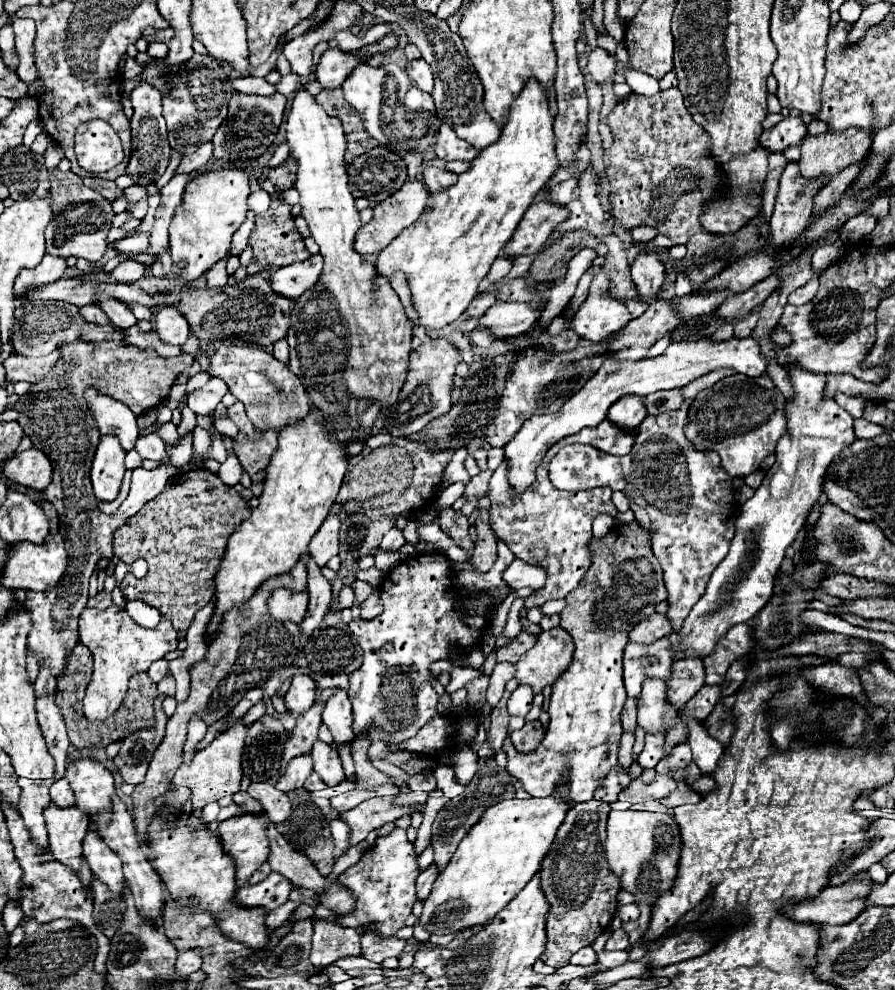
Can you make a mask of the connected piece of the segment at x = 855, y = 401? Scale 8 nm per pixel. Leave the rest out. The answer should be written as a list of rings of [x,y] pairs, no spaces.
[[[837,393],[835,395],[835,401],[845,409],[845,411],[849,411],[853,417],[861,417],[861,413],[863,413],[863,399],[861,397],[847,397],[847,395],[843,395],[843,393]]]

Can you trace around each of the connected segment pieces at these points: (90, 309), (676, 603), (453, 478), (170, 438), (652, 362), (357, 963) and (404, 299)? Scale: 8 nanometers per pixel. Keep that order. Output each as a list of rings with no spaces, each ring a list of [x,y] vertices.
[[[87,305],[87,307],[81,307],[79,309],[81,317],[87,321],[87,323],[97,323],[97,325],[107,325],[109,319],[107,315],[97,307],[97,305]]]
[[[687,409],[647,415],[629,455],[613,457],[591,445],[567,445],[549,465],[551,483],[563,491],[609,485],[629,497],[635,521],[651,533],[653,553],[663,567],[673,633],[679,633],[689,611],[703,597],[711,573],[727,557],[737,515],[733,479],[723,471],[719,455],[695,449],[685,437],[687,423]]]
[[[459,449],[459,451],[455,451],[453,459],[449,461],[449,465],[447,465],[445,471],[443,471],[443,479],[441,479],[439,489],[445,489],[445,487],[449,487],[449,485],[453,485],[453,483],[457,483],[457,481],[461,481],[461,483],[469,483],[471,477],[467,475],[467,471],[465,471],[465,467],[463,467],[465,457],[467,457],[467,449]]]
[[[173,423],[163,425],[157,433],[159,433],[167,443],[177,443],[177,441],[179,441],[179,433],[177,433],[177,427],[175,427]]]
[[[753,337],[747,339],[729,339],[729,341],[719,341],[713,343],[711,339],[701,339],[701,341],[679,341],[671,343],[665,351],[665,355],[655,357],[655,359],[645,359],[645,361],[619,361],[619,359],[607,359],[601,369],[585,383],[583,389],[579,389],[567,403],[551,415],[537,415],[531,417],[527,423],[523,423],[521,431],[503,447],[505,459],[507,459],[507,481],[513,487],[513,491],[519,495],[531,483],[535,483],[535,469],[543,461],[543,455],[561,441],[563,437],[575,435],[585,427],[597,427],[609,407],[619,401],[625,395],[641,395],[647,397],[655,391],[661,389],[675,389],[683,387],[701,375],[719,369],[719,367],[731,367],[737,373],[743,373],[747,377],[759,377],[767,369],[767,361],[759,351],[759,343]]]
[[[341,957],[341,959],[337,959],[333,965],[345,969],[345,971],[347,971],[347,969],[353,969],[353,967],[371,967],[371,969],[377,967],[375,963],[367,961],[365,957]]]
[[[397,271],[397,273],[393,273],[393,275],[389,277],[389,283],[391,283],[391,287],[395,289],[395,293],[399,295],[399,299],[401,299],[401,303],[403,303],[405,311],[407,311],[407,317],[413,321],[415,327],[419,327],[419,317],[417,317],[417,311],[413,311],[413,299],[411,299],[411,293],[409,293],[405,275],[403,275],[401,271]]]

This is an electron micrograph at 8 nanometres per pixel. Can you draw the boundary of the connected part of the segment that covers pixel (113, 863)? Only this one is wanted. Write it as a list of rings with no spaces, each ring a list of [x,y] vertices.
[[[89,831],[83,839],[83,855],[93,871],[95,877],[99,877],[109,891],[121,893],[123,891],[123,871],[121,871],[121,859],[103,843],[103,839]]]

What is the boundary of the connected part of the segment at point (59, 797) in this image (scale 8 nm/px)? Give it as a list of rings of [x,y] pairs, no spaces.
[[[65,777],[51,785],[51,799],[59,807],[73,807],[75,805],[75,793],[71,791],[71,787],[69,787],[69,783],[67,783]]]

